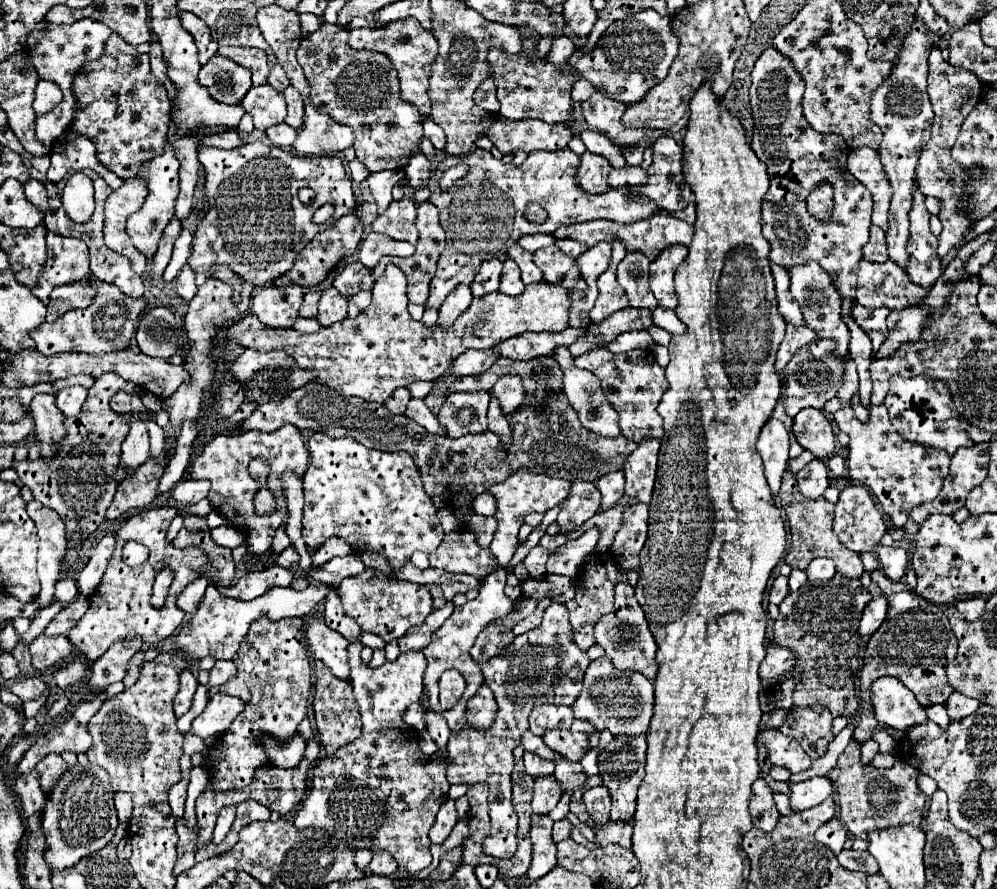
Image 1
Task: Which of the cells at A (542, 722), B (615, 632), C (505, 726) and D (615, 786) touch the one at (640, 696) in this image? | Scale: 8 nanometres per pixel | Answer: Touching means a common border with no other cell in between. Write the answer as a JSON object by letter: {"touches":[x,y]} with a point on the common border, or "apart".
{"A":{"touches":[573,712]},"B":{"touches":[627,669]},"C":{"touches":[581,685]},"D":{"touches":[629,735]}}

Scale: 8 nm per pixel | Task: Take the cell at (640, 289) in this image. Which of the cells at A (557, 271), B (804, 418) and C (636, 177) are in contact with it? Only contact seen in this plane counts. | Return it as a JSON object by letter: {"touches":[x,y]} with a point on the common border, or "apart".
{"A":"apart","B":"apart","C":"apart"}

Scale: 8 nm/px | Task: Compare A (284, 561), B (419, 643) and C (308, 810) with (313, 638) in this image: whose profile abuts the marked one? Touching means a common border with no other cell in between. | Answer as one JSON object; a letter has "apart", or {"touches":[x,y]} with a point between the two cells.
{"A":"apart","B":"apart","C":{"touches":[347,661]}}

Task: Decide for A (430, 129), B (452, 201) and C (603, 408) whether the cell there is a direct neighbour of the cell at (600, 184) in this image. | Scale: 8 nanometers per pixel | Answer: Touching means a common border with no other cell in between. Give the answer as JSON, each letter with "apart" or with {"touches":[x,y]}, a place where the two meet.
{"A":"apart","B":{"touches":[581,185]},"C":"apart"}

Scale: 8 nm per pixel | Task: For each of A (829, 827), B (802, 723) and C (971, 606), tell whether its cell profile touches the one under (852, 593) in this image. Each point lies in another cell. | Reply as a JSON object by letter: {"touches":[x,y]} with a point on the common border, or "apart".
{"A":"apart","B":{"touches":[818,705]},"C":"apart"}

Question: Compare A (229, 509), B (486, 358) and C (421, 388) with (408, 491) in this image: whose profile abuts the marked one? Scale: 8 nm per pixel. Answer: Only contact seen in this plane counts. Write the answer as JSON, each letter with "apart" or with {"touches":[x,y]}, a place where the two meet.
{"A":{"touches":[308,459]},"B":"apart","C":"apart"}

